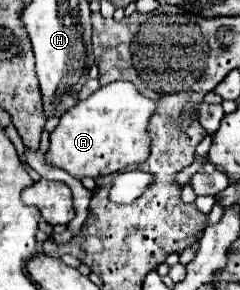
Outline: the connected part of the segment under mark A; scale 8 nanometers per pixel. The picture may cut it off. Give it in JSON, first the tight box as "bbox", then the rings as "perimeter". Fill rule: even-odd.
{"bbox":[46,81,156,179],"perimeter":[[[114,81],[100,87],[86,101],[76,103],[60,117],[60,123],[50,133],[46,163],[68,171],[76,179],[96,179],[100,175],[110,175],[118,169],[144,163],[150,155],[146,125],[154,111],[156,103],[142,97],[128,81]]]}

